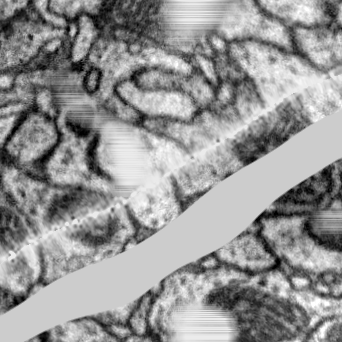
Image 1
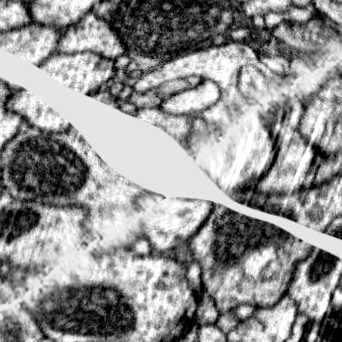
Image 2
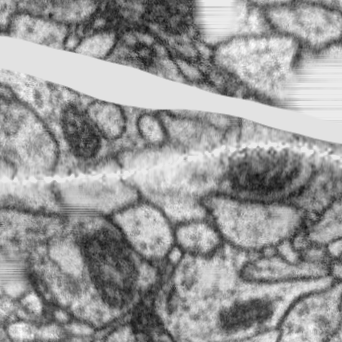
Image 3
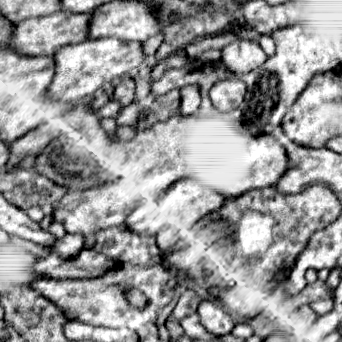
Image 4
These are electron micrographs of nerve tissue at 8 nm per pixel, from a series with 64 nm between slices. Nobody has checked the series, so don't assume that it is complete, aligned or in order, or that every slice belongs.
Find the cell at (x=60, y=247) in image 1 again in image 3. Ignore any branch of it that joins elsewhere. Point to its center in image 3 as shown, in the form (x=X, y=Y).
(x=81, y=264)

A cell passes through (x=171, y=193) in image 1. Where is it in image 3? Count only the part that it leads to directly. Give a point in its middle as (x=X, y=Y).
(x=148, y=232)

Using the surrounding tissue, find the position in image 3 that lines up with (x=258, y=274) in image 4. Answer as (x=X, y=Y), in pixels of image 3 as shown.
(x=65, y=292)

